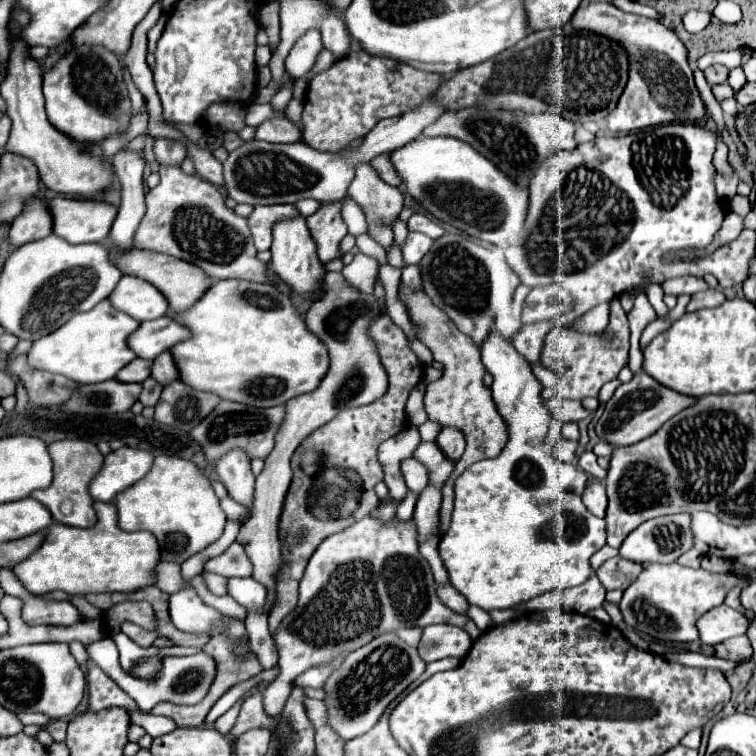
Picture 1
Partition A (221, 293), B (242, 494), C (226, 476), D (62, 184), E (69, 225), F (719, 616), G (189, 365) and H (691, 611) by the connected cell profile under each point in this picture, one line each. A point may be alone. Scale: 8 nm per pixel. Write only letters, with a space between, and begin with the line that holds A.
A G
B C
D
E
F
H

